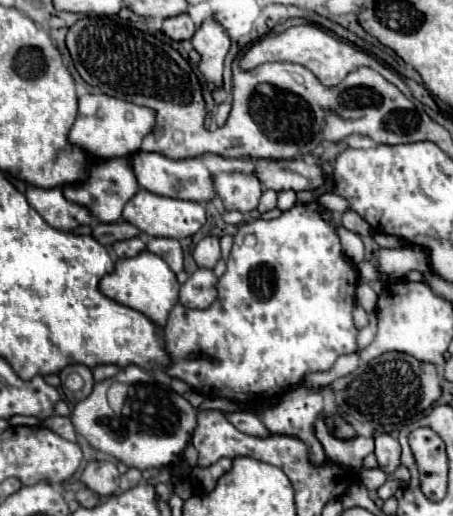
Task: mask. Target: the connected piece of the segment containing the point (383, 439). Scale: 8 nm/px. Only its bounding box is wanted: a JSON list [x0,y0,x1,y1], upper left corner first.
[376,433,400,475]

